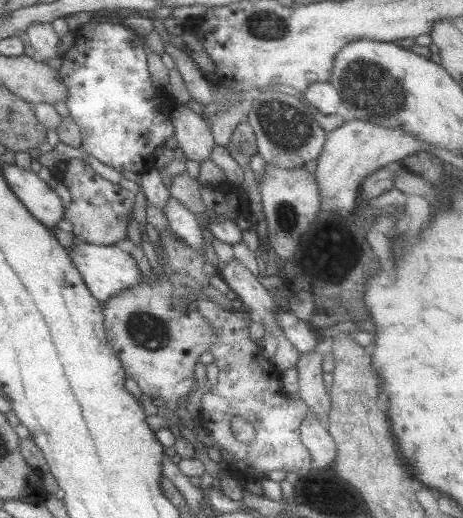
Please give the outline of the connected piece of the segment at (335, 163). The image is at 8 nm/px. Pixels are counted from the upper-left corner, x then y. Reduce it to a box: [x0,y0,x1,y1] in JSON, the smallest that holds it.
[315,116,429,211]

